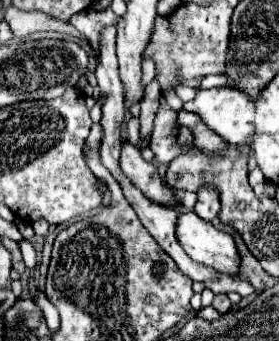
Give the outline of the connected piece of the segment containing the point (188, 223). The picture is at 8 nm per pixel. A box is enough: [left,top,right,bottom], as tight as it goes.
[176,212,240,276]

